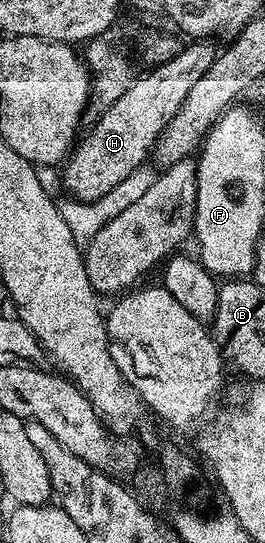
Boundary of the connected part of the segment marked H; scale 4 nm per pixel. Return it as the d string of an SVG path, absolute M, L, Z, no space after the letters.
M195 39L187 44L173 59L154 66L149 71L151 73L142 74L132 81L124 95L106 106L91 131L80 138L61 173L62 188L67 189L74 200L96 201L148 160L156 139L180 110L190 88L218 57L219 47L216 47L214 40Z

